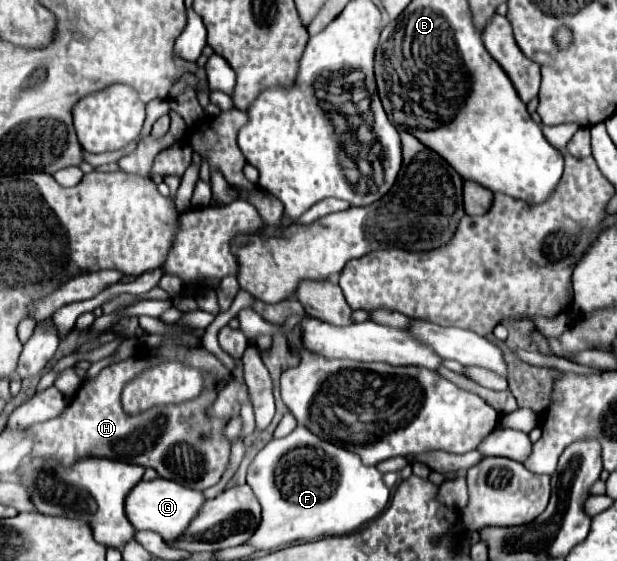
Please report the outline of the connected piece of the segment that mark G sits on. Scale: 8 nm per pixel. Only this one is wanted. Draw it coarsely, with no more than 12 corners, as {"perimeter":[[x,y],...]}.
{"perimeter":[[166,478],[142,480],[126,496],[136,530],[174,540],[202,492]]}

